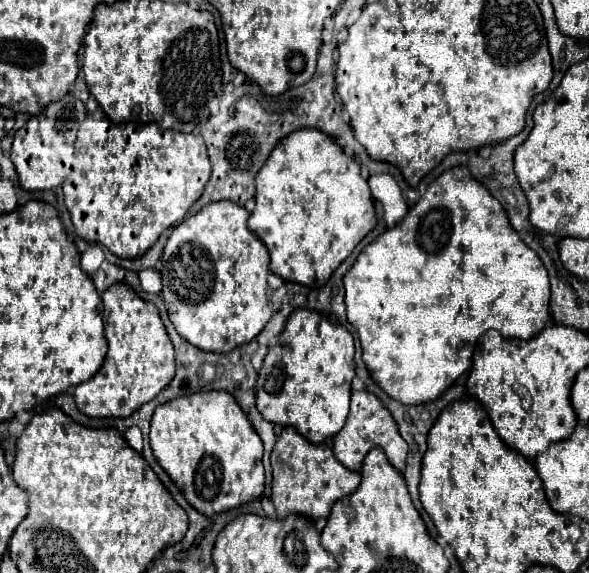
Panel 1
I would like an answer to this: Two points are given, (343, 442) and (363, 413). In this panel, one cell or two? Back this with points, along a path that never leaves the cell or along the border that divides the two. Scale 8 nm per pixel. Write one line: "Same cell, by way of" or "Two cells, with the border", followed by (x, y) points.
Same cell, by way of (341, 441)

